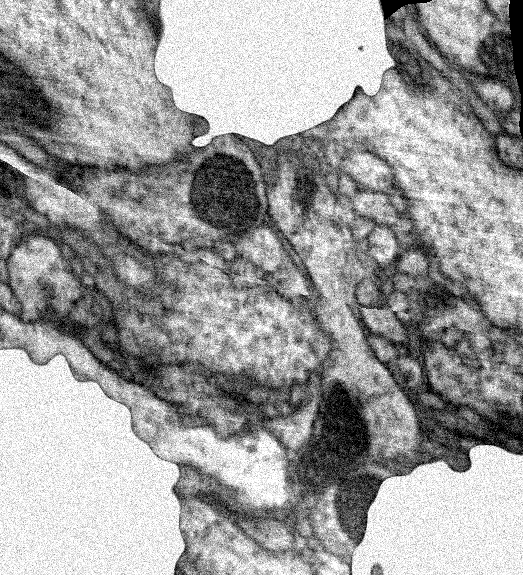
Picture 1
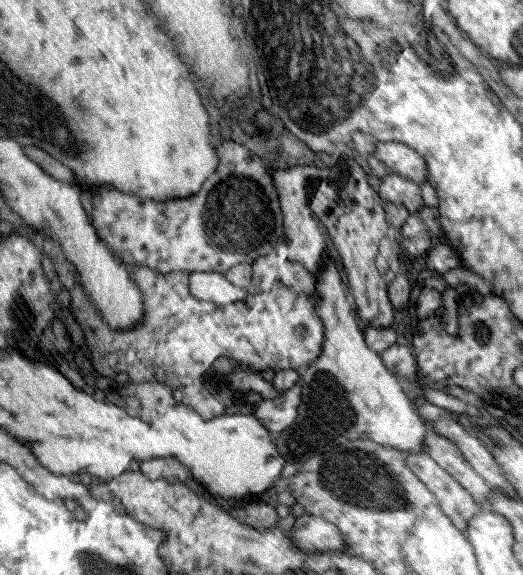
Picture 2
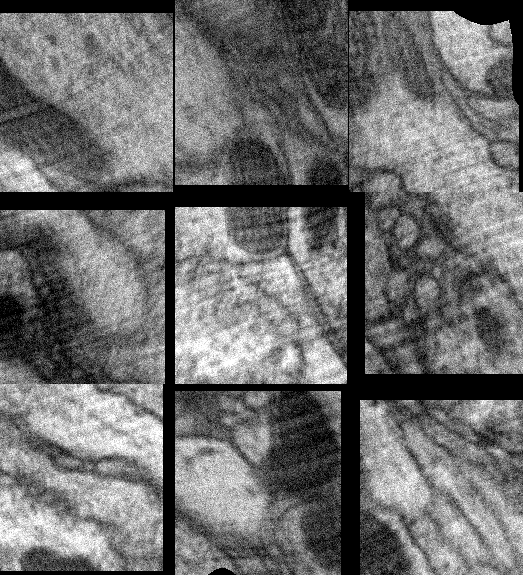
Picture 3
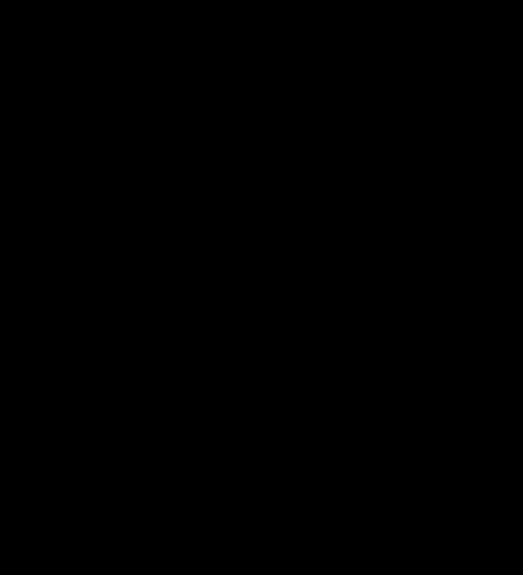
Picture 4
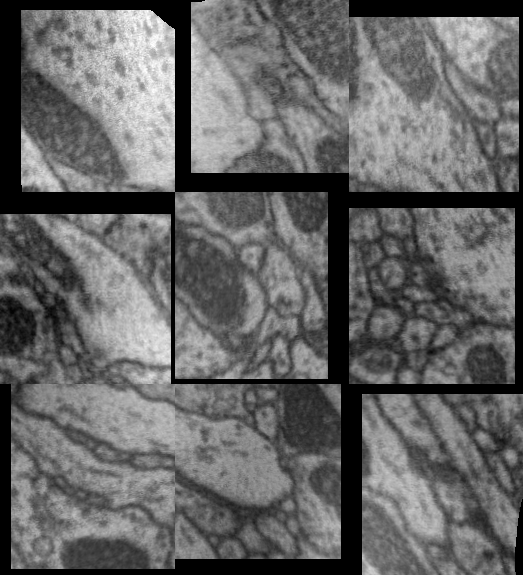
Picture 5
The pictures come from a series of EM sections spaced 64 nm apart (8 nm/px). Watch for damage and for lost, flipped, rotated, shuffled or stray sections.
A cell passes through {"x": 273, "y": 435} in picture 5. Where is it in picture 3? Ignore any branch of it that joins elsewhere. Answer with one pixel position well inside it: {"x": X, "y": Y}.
{"x": 253, "y": 440}

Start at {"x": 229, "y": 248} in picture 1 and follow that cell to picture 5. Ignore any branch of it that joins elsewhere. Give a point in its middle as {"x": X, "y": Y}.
{"x": 252, "y": 256}

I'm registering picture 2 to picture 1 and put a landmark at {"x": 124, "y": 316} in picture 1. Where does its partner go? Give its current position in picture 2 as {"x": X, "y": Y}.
{"x": 96, "y": 335}

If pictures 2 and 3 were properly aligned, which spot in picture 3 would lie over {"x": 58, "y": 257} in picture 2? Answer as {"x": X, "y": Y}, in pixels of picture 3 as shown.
{"x": 50, "y": 266}

